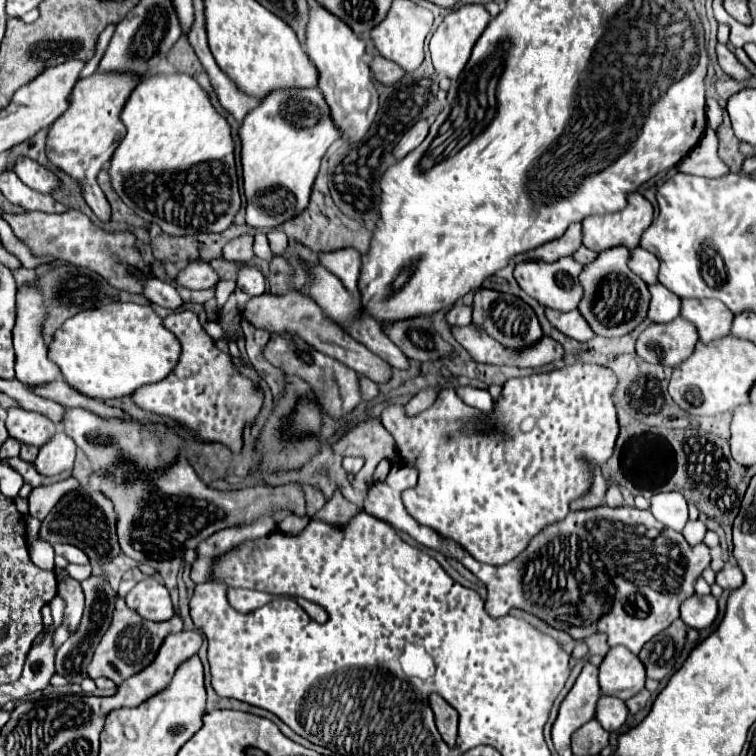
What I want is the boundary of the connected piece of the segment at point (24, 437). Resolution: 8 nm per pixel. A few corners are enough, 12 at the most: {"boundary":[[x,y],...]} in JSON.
{"boundary":[[8,409],[6,429],[20,443],[42,447],[56,433],[44,415]]}

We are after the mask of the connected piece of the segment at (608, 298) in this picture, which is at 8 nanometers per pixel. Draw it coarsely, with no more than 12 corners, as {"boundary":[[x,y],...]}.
{"boundary":[[612,247],[580,273],[578,309],[596,335],[646,319],[648,285],[630,249]]}

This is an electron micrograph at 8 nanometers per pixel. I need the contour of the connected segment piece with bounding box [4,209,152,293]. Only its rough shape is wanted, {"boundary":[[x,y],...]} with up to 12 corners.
{"boundary":[[80,211],[6,213],[36,257],[92,269],[142,293],[122,265],[152,275],[132,233],[104,233]]}

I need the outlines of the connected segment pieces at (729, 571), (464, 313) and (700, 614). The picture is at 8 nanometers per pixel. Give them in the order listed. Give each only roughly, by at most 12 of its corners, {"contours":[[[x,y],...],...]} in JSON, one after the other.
{"contours":[[[736,565],[716,573],[716,583],[724,591],[734,591],[744,583]],[[454,303],[446,313],[450,325],[468,325],[472,307]],[[692,595],[680,607],[680,619],[706,629],[718,615],[712,595]]]}

